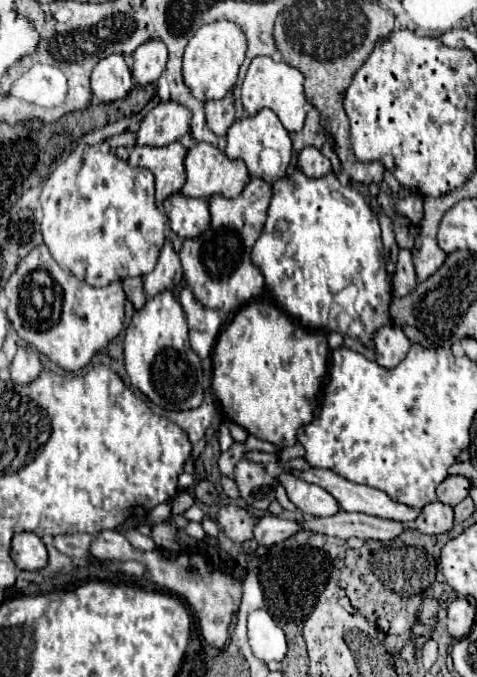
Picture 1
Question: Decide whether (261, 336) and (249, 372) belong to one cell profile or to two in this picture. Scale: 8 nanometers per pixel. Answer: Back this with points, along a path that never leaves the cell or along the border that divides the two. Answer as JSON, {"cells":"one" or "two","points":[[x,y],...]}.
{"cells":"one","points":[[248,353]]}

